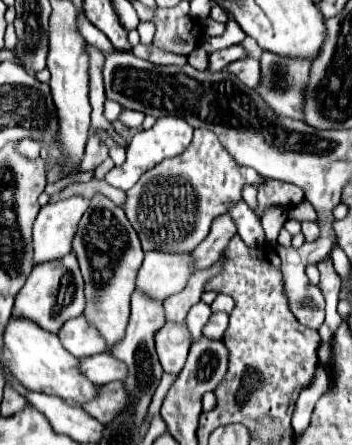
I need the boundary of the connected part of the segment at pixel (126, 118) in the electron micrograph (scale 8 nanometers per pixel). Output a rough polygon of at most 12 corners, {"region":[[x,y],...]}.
{"region":[[123,111],[119,121],[127,127],[141,129],[141,111]]}

